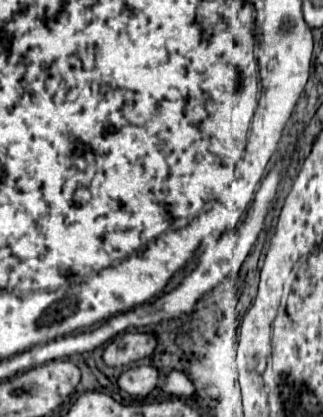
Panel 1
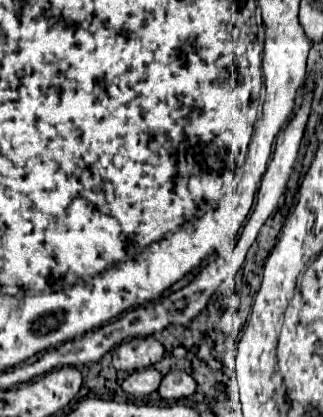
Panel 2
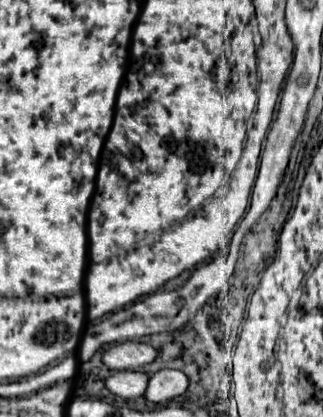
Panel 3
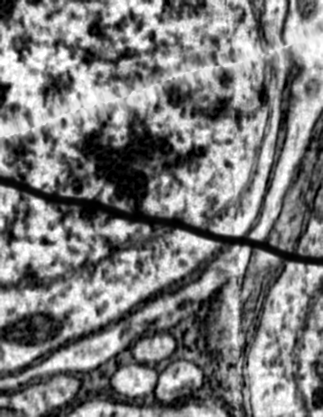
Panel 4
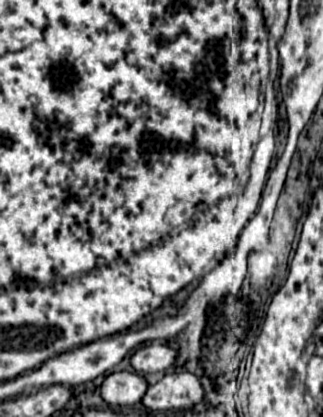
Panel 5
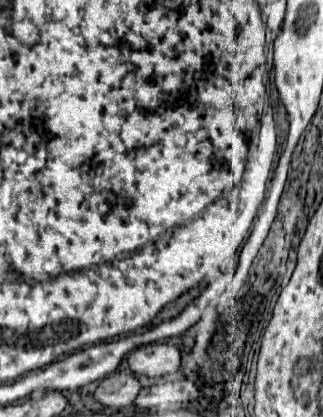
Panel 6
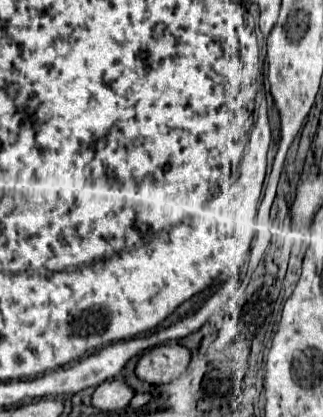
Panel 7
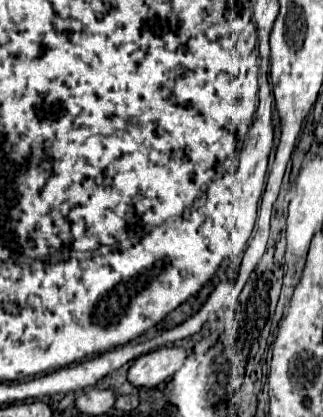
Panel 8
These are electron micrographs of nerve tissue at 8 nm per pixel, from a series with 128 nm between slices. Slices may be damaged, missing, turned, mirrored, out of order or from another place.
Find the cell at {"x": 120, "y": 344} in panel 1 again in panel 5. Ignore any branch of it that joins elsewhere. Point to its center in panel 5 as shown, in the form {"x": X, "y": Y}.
{"x": 154, "y": 357}

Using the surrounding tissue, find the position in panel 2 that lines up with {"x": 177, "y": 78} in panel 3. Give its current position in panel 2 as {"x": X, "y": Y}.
{"x": 187, "y": 80}

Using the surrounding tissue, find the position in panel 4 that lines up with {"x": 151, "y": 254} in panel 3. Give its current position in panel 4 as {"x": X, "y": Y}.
{"x": 171, "y": 243}

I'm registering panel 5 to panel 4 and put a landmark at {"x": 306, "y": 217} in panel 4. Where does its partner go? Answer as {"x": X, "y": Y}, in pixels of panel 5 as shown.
{"x": 305, "y": 207}

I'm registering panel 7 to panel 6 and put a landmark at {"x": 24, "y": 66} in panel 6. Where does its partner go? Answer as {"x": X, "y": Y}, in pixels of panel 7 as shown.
{"x": 20, "y": 66}

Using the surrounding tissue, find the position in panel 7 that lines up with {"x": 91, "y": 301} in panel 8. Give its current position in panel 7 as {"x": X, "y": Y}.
{"x": 95, "y": 301}

